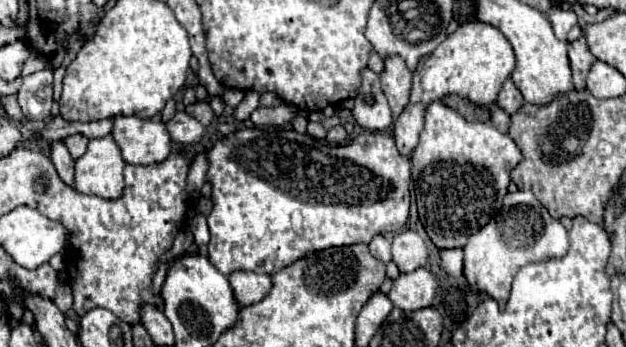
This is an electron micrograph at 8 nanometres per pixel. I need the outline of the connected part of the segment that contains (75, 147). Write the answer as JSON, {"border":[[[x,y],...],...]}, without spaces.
{"border":[[[76,134],[76,136],[66,136],[62,142],[66,144],[66,148],[68,148],[68,152],[70,152],[70,156],[72,156],[74,160],[78,160],[78,158],[86,152],[86,148],[88,148],[88,138],[84,138],[84,136],[80,136],[80,134]]]}

